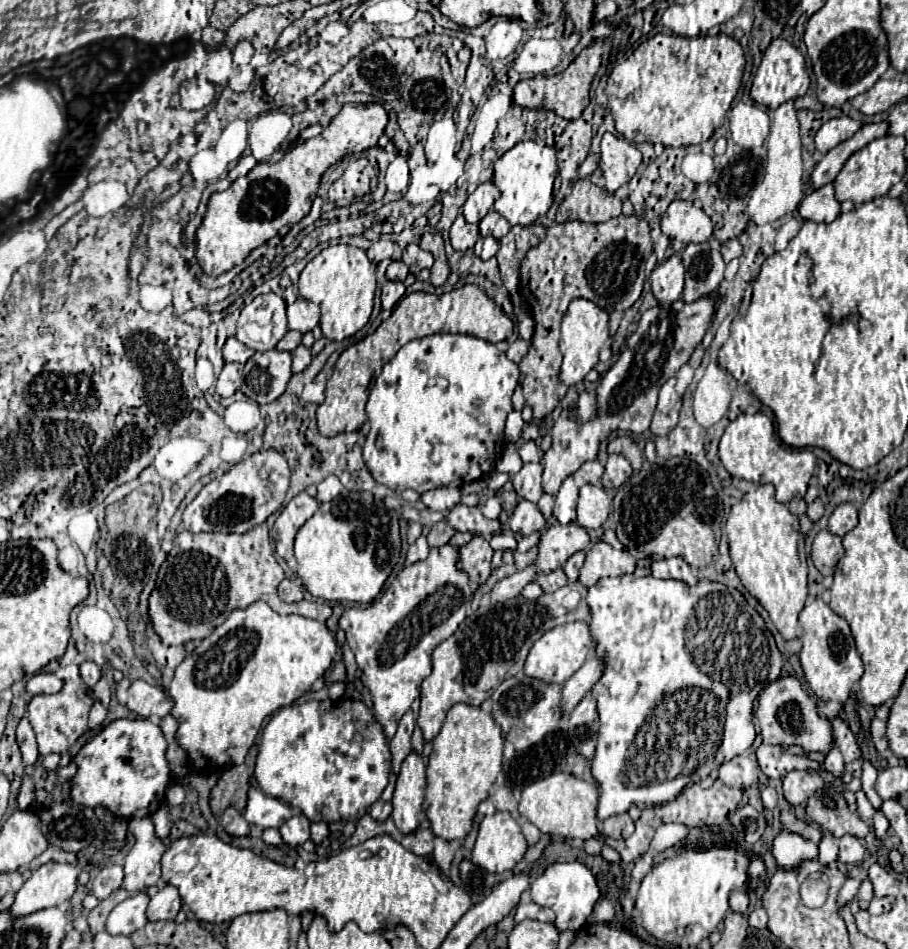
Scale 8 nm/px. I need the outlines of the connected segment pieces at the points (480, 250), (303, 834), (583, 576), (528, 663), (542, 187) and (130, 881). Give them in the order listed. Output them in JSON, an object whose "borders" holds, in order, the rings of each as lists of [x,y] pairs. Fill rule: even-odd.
{"borders":[[[[485,236],[485,238],[481,238],[481,240],[477,240],[475,242],[475,254],[481,258],[481,260],[489,260],[491,256],[495,256],[497,254],[497,250],[499,250],[499,240],[495,240],[493,236]]],[[[297,814],[279,826],[279,834],[285,844],[301,846],[309,840],[309,820],[303,814]]],[[[597,542],[587,550],[583,568],[579,570],[579,582],[589,588],[603,576],[631,574],[635,570],[635,562],[635,556],[627,550],[615,550],[607,542]]],[[[569,622],[555,626],[553,630],[545,632],[529,650],[525,660],[525,674],[547,684],[565,684],[587,660],[593,652],[593,640],[589,638],[589,624],[587,622]]],[[[533,140],[515,144],[495,162],[493,182],[501,196],[495,200],[495,210],[511,226],[529,226],[543,216],[553,204],[553,180],[557,176],[557,156],[549,146],[539,146]]],[[[151,818],[129,820],[129,832],[135,836],[135,844],[125,858],[125,880],[121,888],[139,892],[157,884],[161,878],[161,856],[165,846],[155,836]]]]}

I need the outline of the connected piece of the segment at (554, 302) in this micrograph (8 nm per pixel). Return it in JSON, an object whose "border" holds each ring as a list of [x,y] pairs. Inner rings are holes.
{"border":[[[621,214],[601,224],[583,224],[581,220],[553,224],[547,228],[547,236],[539,242],[539,246],[527,252],[521,262],[519,294],[535,318],[535,334],[519,370],[525,376],[523,396],[533,408],[535,420],[549,416],[567,392],[567,386],[559,380],[561,352],[557,342],[559,324],[569,302],[575,298],[589,298],[607,312],[627,310],[641,296],[645,282],[641,272],[651,252],[653,242],[649,236],[649,224],[637,214]]]}

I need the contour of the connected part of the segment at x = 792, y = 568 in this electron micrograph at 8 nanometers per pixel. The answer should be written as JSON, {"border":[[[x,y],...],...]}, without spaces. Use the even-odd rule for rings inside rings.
{"border":[[[773,484],[757,486],[731,508],[723,537],[727,538],[735,572],[749,594],[769,612],[769,618],[785,640],[799,638],[803,630],[797,616],[807,600],[805,536],[799,530],[799,518],[793,516],[785,504],[775,500]]]}

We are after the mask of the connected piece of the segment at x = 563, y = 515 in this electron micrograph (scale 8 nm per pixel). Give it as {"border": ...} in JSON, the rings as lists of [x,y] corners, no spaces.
{"border":[[[569,476],[563,484],[561,484],[561,490],[557,492],[555,496],[555,518],[561,522],[561,524],[569,524],[575,520],[575,506],[577,506],[577,484],[573,482],[573,476]]]}

